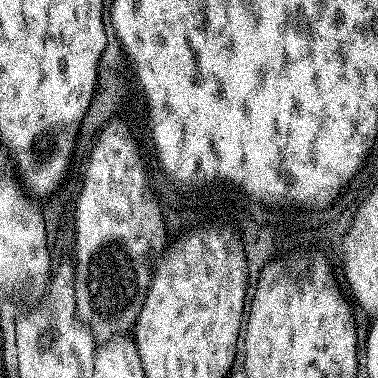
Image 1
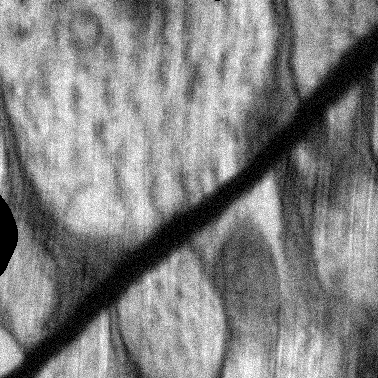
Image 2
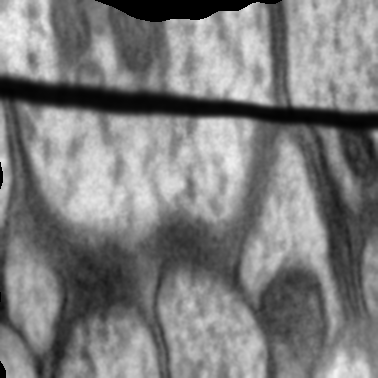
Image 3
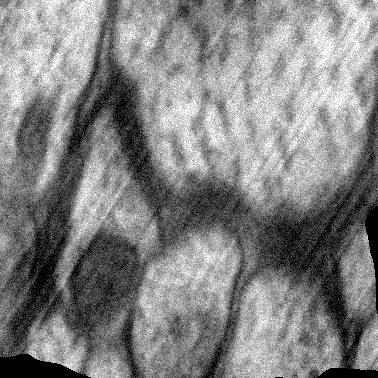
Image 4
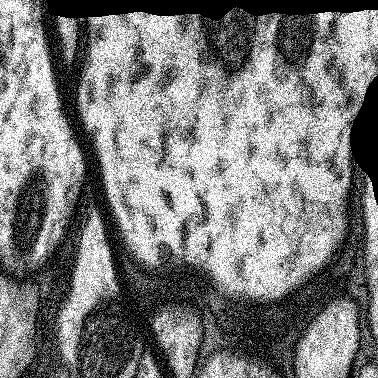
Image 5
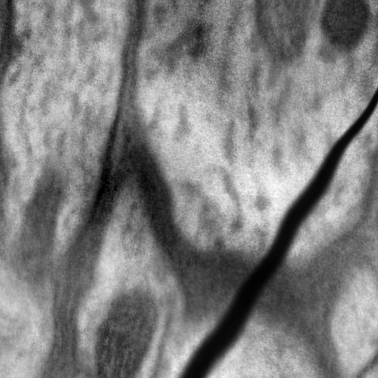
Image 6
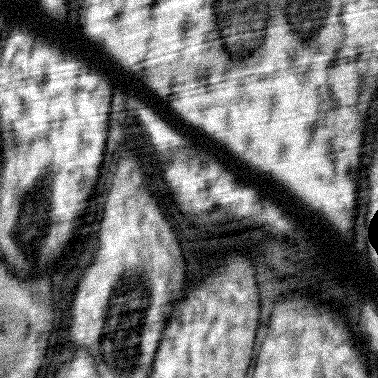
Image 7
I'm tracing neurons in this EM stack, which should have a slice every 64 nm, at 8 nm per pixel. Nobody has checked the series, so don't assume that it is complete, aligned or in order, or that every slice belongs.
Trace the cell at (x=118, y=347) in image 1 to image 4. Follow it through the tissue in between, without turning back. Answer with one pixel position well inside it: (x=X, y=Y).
(x=109, y=373)

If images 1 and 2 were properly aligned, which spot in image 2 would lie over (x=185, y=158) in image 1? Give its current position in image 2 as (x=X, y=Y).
(x=211, y=179)

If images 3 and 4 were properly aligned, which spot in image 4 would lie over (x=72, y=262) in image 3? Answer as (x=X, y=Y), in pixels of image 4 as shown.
(x=325, y=219)

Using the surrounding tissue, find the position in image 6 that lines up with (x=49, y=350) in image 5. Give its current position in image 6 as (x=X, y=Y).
(x=68, y=340)

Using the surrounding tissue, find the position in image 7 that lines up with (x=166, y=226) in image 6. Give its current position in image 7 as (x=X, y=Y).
(x=165, y=189)

